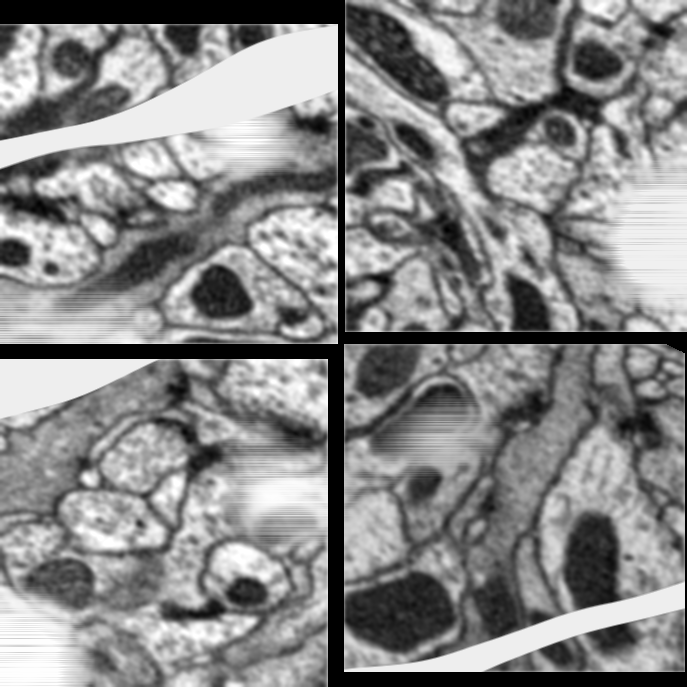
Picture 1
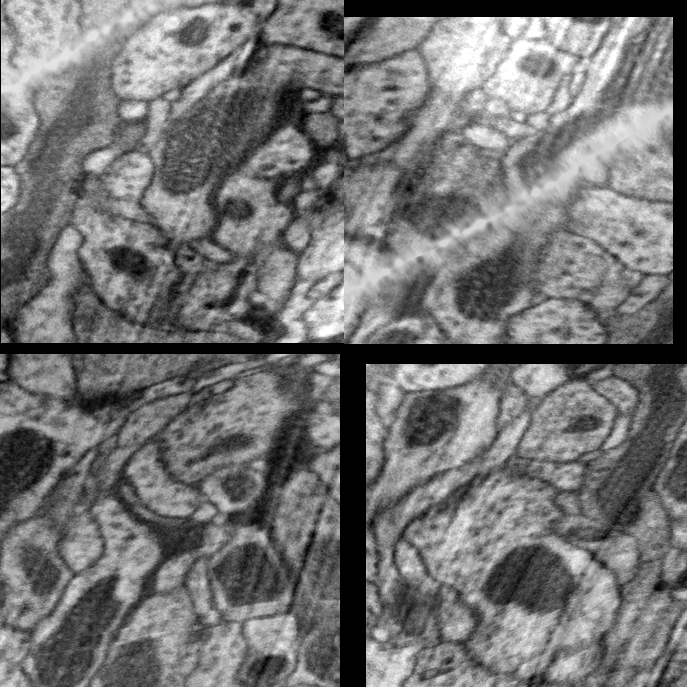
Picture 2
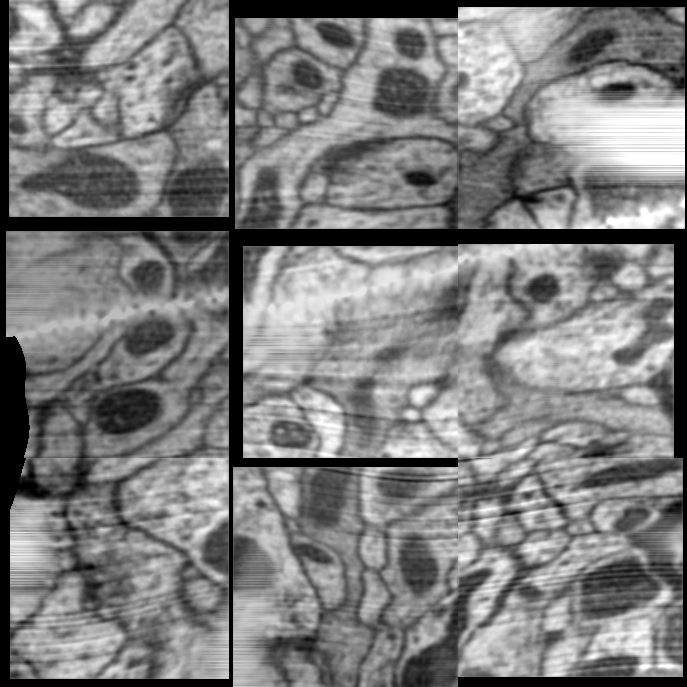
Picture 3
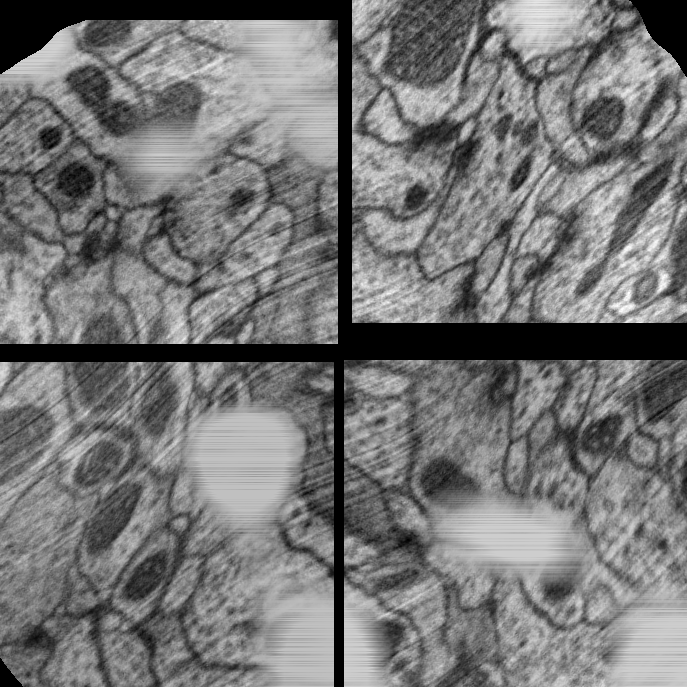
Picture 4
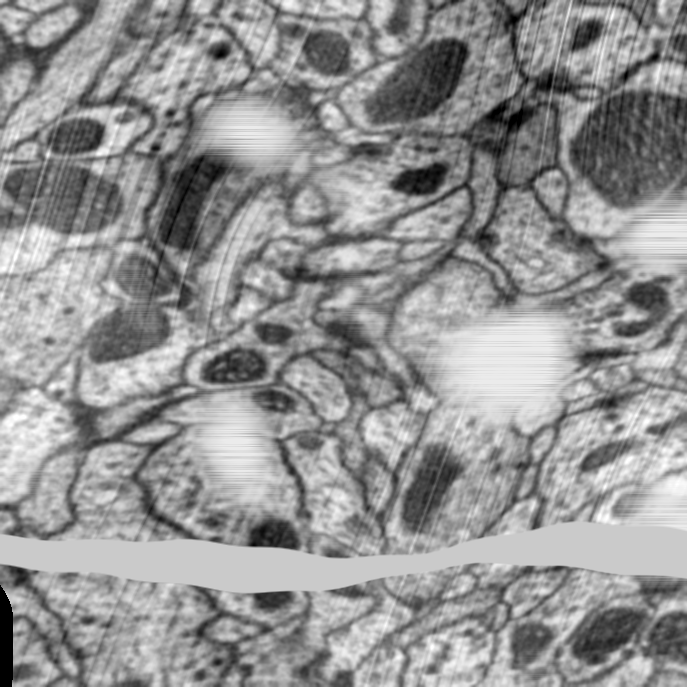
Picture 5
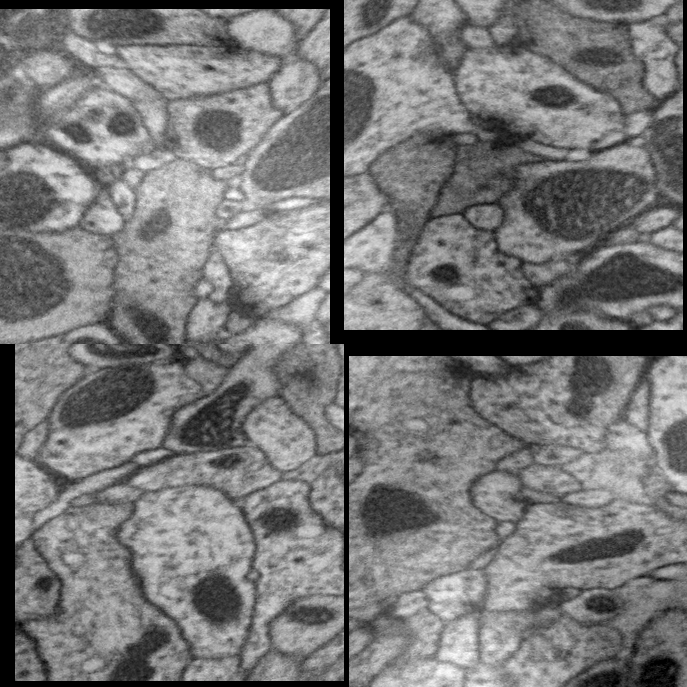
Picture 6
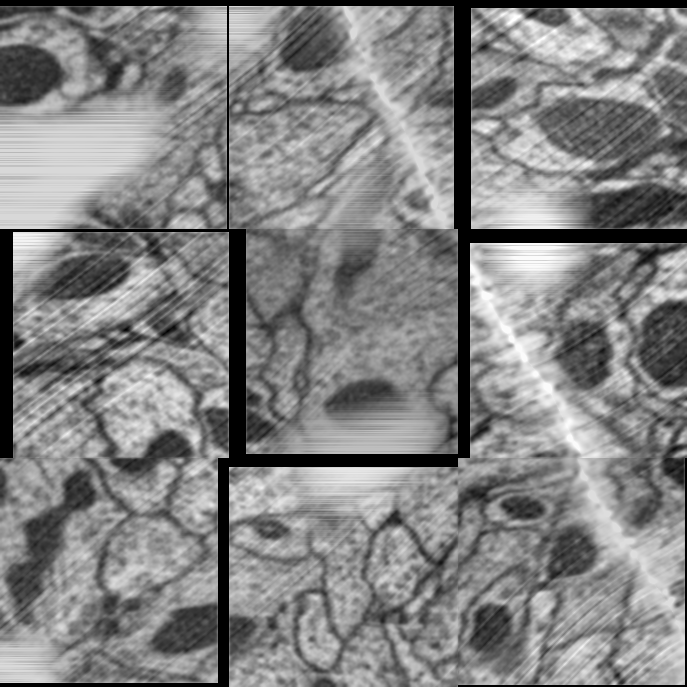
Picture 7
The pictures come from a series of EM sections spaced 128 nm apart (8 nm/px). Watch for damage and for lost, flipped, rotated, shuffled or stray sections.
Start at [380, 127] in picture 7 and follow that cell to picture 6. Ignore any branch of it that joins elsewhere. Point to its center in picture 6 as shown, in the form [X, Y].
[371, 249]

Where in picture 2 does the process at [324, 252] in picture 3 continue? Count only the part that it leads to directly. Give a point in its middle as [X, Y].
[578, 269]

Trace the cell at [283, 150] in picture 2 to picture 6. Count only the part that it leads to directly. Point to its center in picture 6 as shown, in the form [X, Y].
[616, 280]

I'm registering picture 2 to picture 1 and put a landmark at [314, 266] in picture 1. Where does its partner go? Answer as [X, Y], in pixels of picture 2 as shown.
[628, 217]

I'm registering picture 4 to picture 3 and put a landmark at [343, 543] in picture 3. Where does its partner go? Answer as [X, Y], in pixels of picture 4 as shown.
[392, 554]

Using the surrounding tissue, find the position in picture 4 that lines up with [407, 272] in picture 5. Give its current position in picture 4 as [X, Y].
[283, 286]

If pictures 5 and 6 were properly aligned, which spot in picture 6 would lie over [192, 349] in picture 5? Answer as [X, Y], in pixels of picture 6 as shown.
[160, 411]

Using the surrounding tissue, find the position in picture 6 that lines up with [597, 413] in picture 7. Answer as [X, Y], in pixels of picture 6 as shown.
[648, 519]

